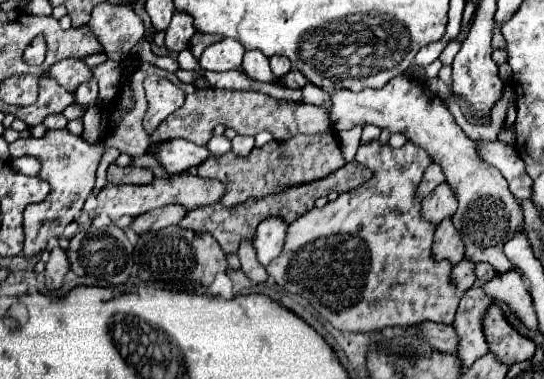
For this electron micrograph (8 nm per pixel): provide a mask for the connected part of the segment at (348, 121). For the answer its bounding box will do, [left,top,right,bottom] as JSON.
[330,76,524,274]

